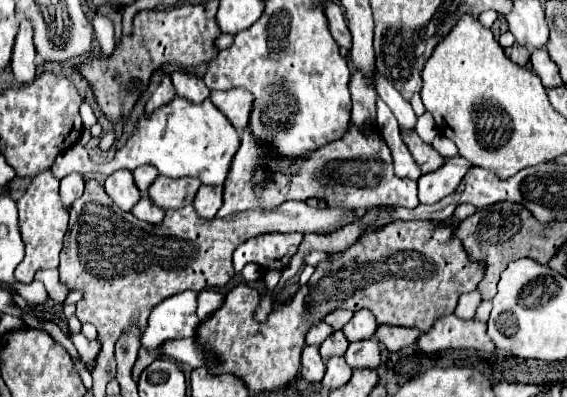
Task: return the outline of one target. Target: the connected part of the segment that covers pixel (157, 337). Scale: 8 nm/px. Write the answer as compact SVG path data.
M181 292L153 306L149 326L141 338L145 348L157 348L165 340L195 336L201 320L197 318L197 292Z

